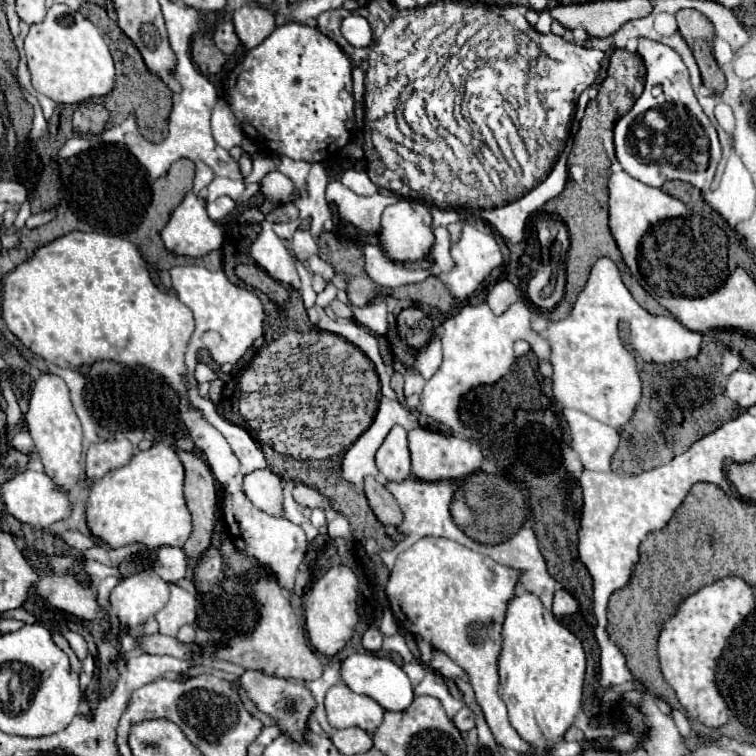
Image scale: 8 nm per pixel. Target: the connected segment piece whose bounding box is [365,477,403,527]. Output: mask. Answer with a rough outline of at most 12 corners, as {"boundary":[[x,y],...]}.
{"boundary":[[367,477],[365,495],[383,525],[401,525],[399,503],[375,477]]}

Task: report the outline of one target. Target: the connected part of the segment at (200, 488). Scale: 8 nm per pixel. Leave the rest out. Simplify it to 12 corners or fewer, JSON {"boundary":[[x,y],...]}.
{"boundary":[[177,449],[193,531],[185,553],[193,567],[211,543],[217,491],[207,463]]}

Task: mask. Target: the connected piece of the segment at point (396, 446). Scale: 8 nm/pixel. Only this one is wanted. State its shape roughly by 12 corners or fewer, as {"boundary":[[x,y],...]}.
{"boundary":[[395,425],[375,455],[379,473],[401,483],[411,475],[407,431]]}

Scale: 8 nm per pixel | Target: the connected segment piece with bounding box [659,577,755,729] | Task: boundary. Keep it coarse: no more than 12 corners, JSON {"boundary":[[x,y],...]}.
{"boundary":[[727,577],[687,597],[661,631],[665,681],[687,715],[727,723],[717,657],[753,609]]}

